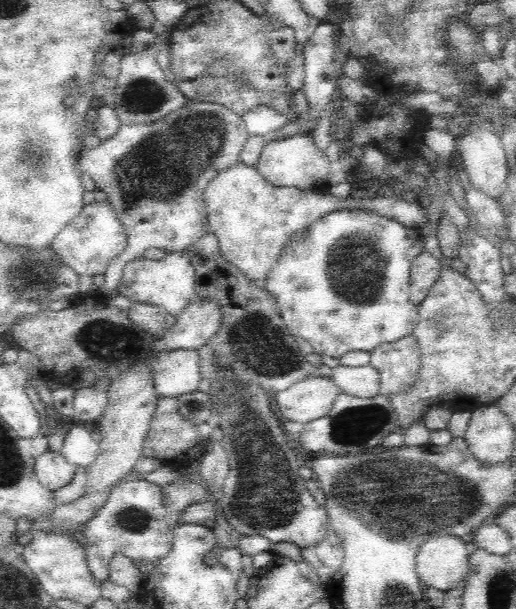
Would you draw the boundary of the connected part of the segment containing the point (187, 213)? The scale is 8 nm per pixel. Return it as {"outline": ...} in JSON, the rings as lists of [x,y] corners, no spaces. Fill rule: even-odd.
{"outline":[[[187,100],[179,112],[171,112],[171,116],[165,116],[159,122],[125,124],[115,136],[103,140],[97,148],[81,152],[79,168],[83,170],[83,176],[87,176],[93,188],[107,194],[107,202],[113,206],[127,234],[127,248],[115,260],[111,260],[109,268],[105,270],[105,284],[101,288],[117,290],[125,272],[125,264],[143,258],[149,248],[161,248],[165,254],[181,254],[191,248],[191,244],[197,244],[197,240],[209,234],[211,228],[207,220],[205,200],[201,200],[203,190],[215,180],[217,172],[239,164],[239,156],[247,138],[249,132],[245,128],[243,116],[233,114],[227,110],[227,106],[221,104]]]}

